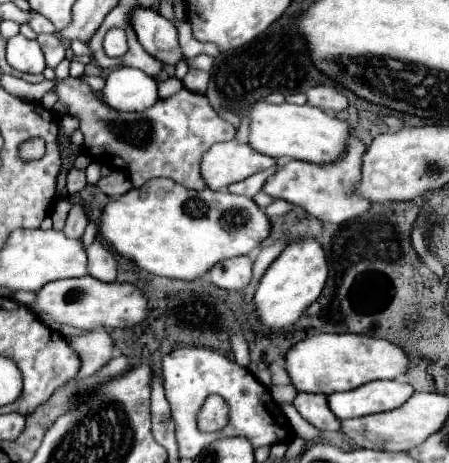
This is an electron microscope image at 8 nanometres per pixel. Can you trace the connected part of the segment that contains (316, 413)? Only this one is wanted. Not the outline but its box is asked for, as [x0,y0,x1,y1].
[292,393,340,431]

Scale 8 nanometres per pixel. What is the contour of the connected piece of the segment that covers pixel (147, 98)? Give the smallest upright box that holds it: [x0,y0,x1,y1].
[100,67,158,111]

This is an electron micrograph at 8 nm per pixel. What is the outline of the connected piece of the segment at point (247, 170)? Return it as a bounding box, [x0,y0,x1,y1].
[200,141,276,189]

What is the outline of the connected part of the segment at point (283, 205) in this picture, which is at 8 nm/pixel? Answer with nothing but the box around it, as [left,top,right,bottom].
[264,199,290,219]

